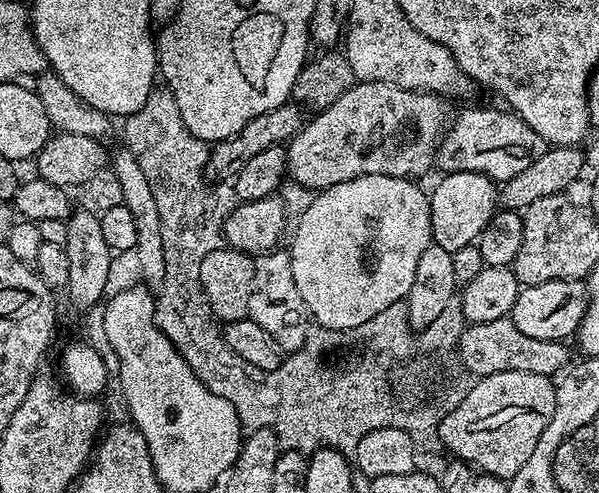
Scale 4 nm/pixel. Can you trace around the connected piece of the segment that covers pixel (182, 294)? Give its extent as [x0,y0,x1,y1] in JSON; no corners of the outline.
[122,87,467,455]

